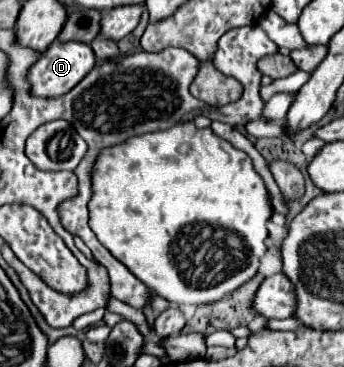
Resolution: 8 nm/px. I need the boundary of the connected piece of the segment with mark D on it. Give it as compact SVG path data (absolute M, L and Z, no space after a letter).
M55 41L43 55L41 59L31 67L27 79L31 83L31 91L37 97L57 97L65 95L65 91L71 91L95 65L95 55L87 43L79 41Z

